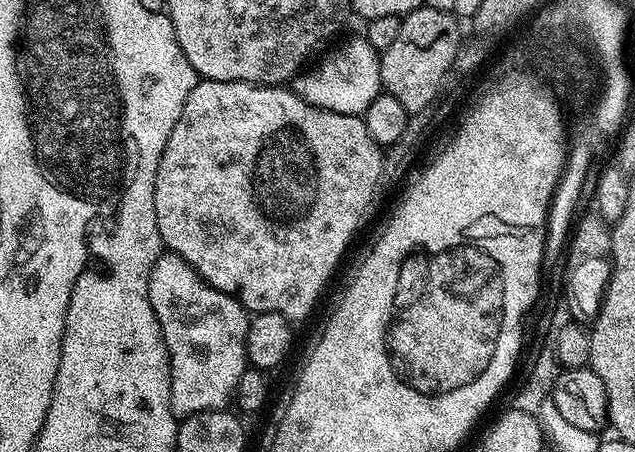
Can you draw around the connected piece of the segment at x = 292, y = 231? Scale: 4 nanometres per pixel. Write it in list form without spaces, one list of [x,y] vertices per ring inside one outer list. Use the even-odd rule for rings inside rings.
[[[200,80],[193,91],[189,91],[185,107],[181,107],[181,119],[177,119],[177,127],[173,127],[157,167],[155,206],[159,234],[170,252],[188,261],[214,289],[239,300],[248,314],[279,313],[288,319],[307,317],[315,300],[322,295],[331,272],[338,267],[351,236],[358,231],[375,197],[375,188],[381,185],[382,155],[383,149],[372,139],[362,116],[323,110],[309,104],[287,87],[250,85],[244,81]]]

